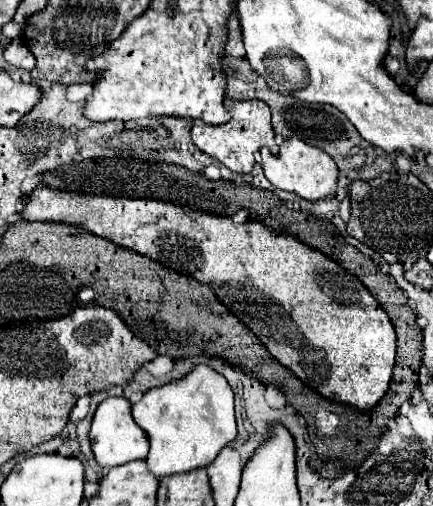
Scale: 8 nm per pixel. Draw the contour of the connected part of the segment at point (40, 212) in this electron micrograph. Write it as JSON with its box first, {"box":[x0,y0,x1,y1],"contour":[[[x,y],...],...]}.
{"box":[21,186,397,410],"contour":[[[39,186],[29,196],[25,196],[21,218],[29,222],[69,224],[87,230],[117,246],[157,260],[159,264],[179,274],[185,272],[185,276],[191,276],[201,284],[207,284],[221,300],[221,304],[225,304],[263,342],[271,356],[295,372],[309,388],[329,400],[345,402],[349,406],[357,406],[359,410],[369,410],[387,392],[395,366],[397,340],[389,316],[357,276],[349,274],[321,250],[315,250],[293,236],[275,234],[259,220],[237,224],[231,216],[205,214],[163,200],[73,194],[51,190],[47,186]]]}

